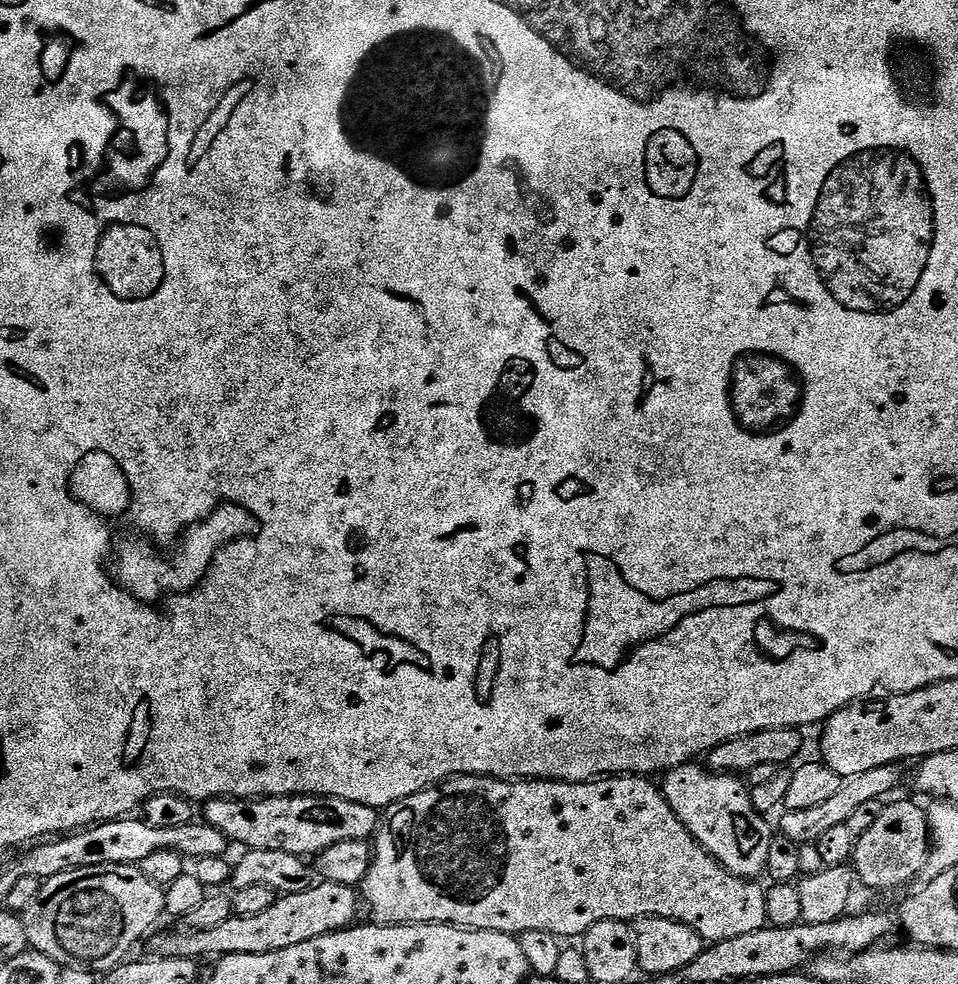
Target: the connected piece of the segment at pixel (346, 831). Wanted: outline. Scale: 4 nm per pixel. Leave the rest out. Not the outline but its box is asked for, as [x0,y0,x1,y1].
[202,796,382,858]

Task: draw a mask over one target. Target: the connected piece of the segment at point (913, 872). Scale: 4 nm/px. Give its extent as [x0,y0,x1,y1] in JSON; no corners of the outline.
[851,800,930,888]

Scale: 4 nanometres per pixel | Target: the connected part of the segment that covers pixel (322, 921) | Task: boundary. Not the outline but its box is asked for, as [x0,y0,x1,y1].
[151,880,362,958]

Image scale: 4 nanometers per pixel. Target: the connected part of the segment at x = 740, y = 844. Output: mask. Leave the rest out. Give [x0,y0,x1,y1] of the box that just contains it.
[662,762,774,878]

